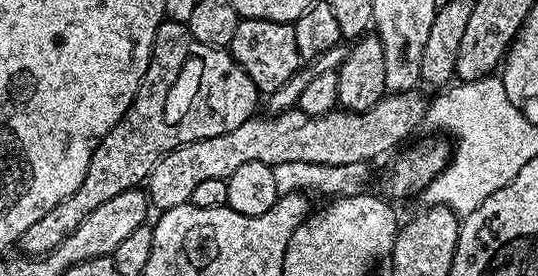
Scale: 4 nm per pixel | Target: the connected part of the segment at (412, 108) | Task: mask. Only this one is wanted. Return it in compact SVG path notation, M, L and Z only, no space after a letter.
M413 90L386 94L377 104L370 106L370 110L358 113L333 110L321 116L308 116L299 110L289 110L264 114L264 117L261 115L242 122L238 130L218 134L218 138L202 138L175 148L167 152L148 175L146 191L151 207L163 210L189 203L191 194L202 182L210 179L227 181L228 176L246 162L270 165L308 162L343 166L350 163L368 164L387 152L395 153L405 143L403 140L424 123L429 101L423 100L418 93Z

